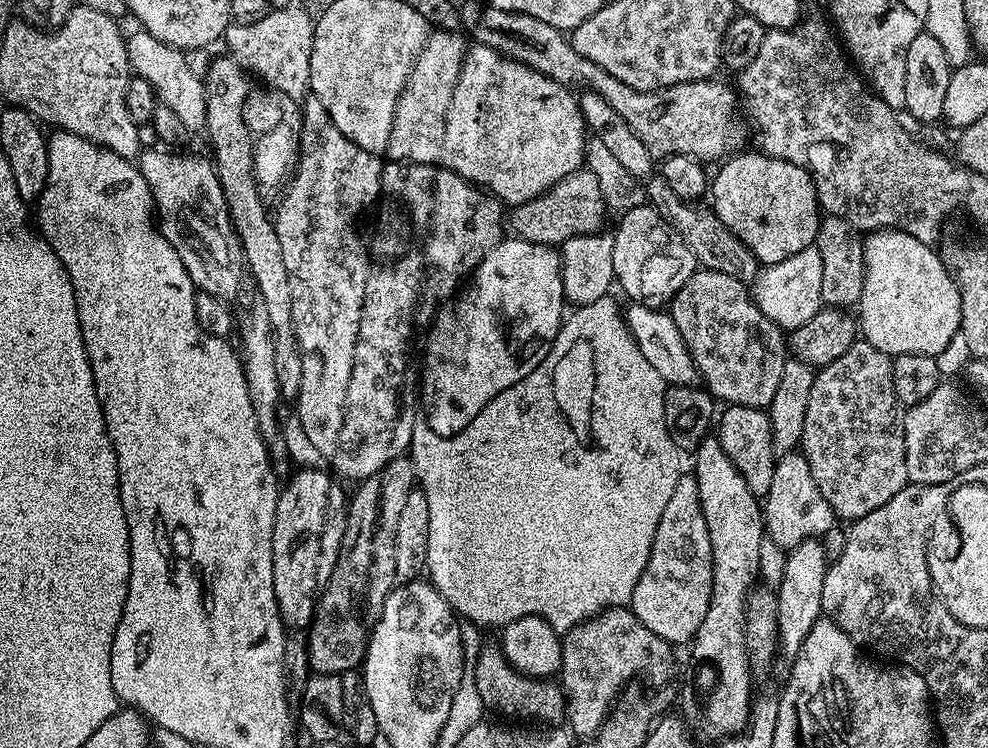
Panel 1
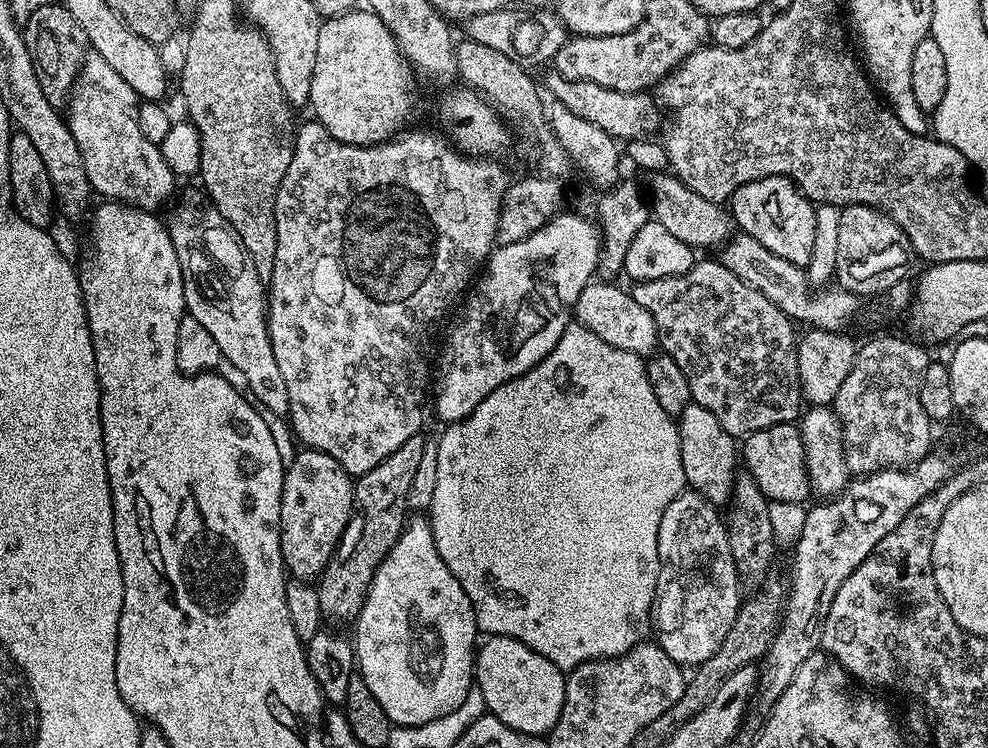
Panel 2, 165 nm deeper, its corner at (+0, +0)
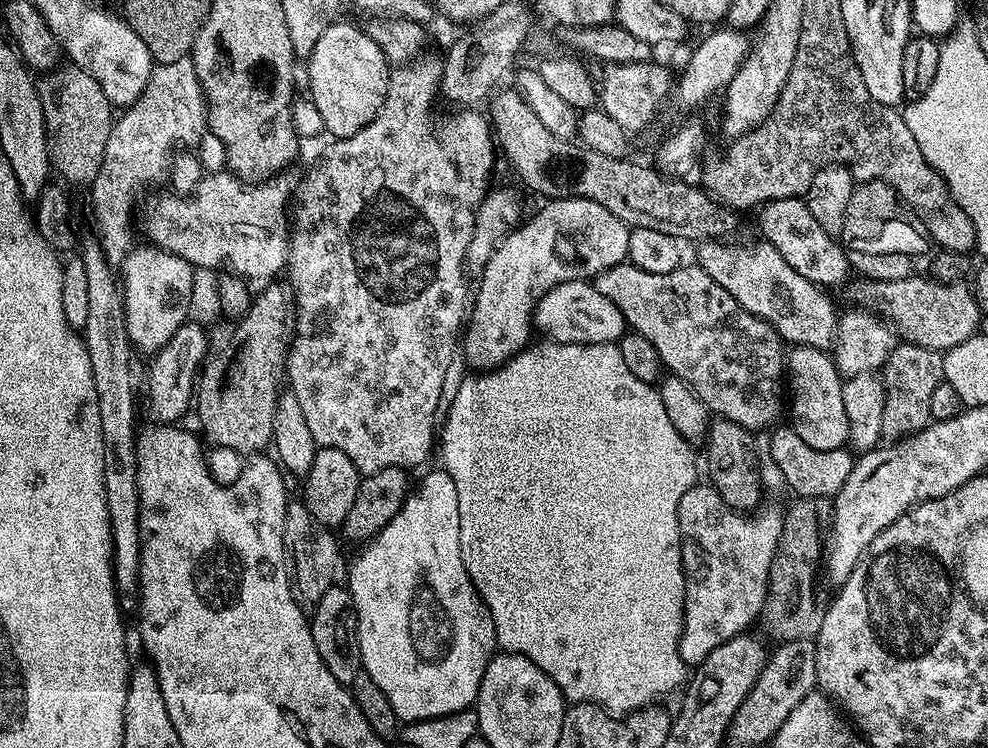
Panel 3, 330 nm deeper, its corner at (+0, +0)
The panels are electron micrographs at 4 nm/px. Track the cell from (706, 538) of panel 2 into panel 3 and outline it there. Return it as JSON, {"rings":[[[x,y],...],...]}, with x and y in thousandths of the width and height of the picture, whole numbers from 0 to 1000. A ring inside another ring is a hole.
{"rings":[[[706,644],[686,671],[686,703],[688,705],[688,745],[692,758],[692,836],[688,849],[688,878],[693,889],[711,886],[719,869],[727,869],[731,858],[756,846],[761,833],[773,817],[773,801],[777,798],[779,751],[783,751],[785,731],[791,717],[794,684],[774,672],[760,687],[746,684],[730,666],[720,646]]]}

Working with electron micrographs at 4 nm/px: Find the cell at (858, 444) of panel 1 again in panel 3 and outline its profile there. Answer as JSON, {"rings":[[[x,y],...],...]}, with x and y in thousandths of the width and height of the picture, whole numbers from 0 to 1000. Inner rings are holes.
{"rings":[[[918,457],[908,459],[899,475],[893,493],[895,509],[895,547],[893,548],[893,579],[896,584],[918,586],[931,578],[943,561],[941,532],[955,508],[955,479],[952,472],[925,463]]]}

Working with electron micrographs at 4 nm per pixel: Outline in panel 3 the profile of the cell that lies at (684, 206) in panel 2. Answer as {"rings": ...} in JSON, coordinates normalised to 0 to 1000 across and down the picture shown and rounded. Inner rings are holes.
{"rings":[[[714,321],[704,337],[706,356],[746,401],[759,420],[771,425],[795,461],[841,467],[846,453],[848,412],[842,408],[835,386],[821,380],[783,329],[768,324],[762,332],[744,332],[741,324]]]}

